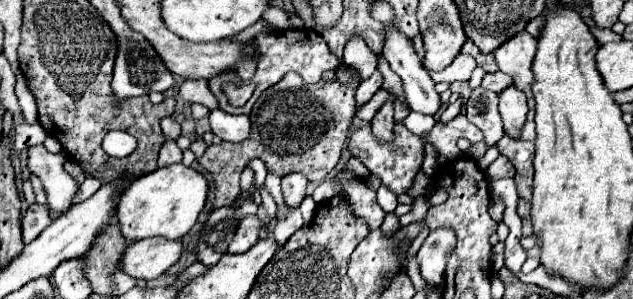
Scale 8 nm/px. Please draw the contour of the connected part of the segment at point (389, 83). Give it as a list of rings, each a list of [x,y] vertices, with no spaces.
[[[379,56],[378,63],[380,64],[378,64],[377,68],[384,79],[382,88],[391,91],[401,102],[405,102],[401,78],[391,70],[389,63],[383,56]]]

